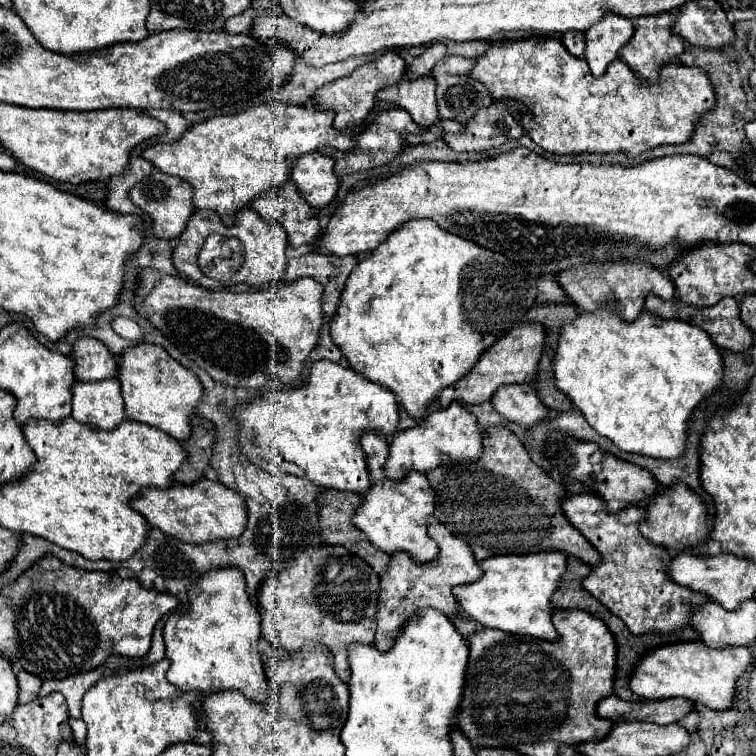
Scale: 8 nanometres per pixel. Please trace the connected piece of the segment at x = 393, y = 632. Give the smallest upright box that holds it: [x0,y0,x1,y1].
[375,518,483,652]

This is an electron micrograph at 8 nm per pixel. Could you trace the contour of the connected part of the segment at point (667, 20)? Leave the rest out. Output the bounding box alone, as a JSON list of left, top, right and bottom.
[621,12,685,82]

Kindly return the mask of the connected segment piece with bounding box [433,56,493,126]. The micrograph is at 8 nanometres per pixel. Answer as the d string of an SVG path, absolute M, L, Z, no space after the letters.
M449 56L433 68L433 76L437 80L437 104L441 118L457 120L465 126L467 120L481 110L481 106L487 108L489 104L493 104L493 98L487 86L483 86L479 80L473 80L473 76L449 74L447 64L471 66L475 64L475 60L463 56Z

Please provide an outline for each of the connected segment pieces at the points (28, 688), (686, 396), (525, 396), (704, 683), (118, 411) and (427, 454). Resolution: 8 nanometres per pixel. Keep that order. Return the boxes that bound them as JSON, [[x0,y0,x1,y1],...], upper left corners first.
[[17,670,41,704],[553,308,725,460],[491,384,549,428],[631,642,753,710],[73,378,125,430],[385,402,483,480]]

